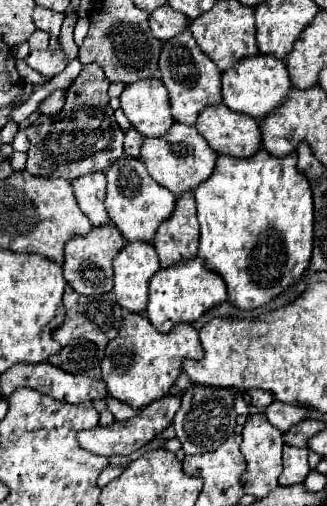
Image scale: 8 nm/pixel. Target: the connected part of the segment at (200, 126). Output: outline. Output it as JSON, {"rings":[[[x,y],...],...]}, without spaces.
{"rings":[[[225,104],[207,106],[197,118],[197,130],[217,154],[251,158],[261,148],[257,120],[247,114],[231,112]]]}

